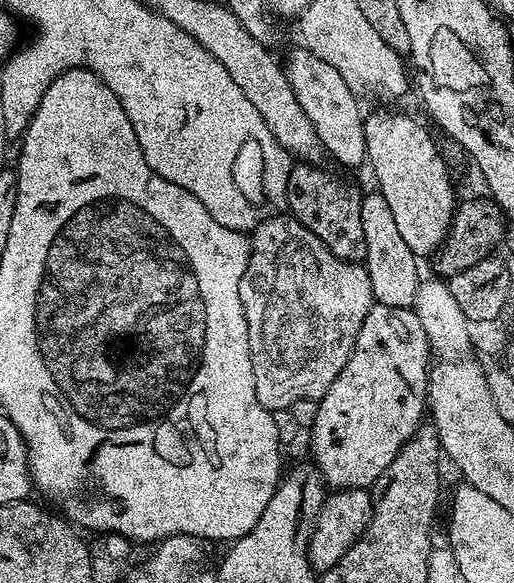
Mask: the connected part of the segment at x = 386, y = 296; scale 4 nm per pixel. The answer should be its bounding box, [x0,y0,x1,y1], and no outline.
[361,190,421,308]

